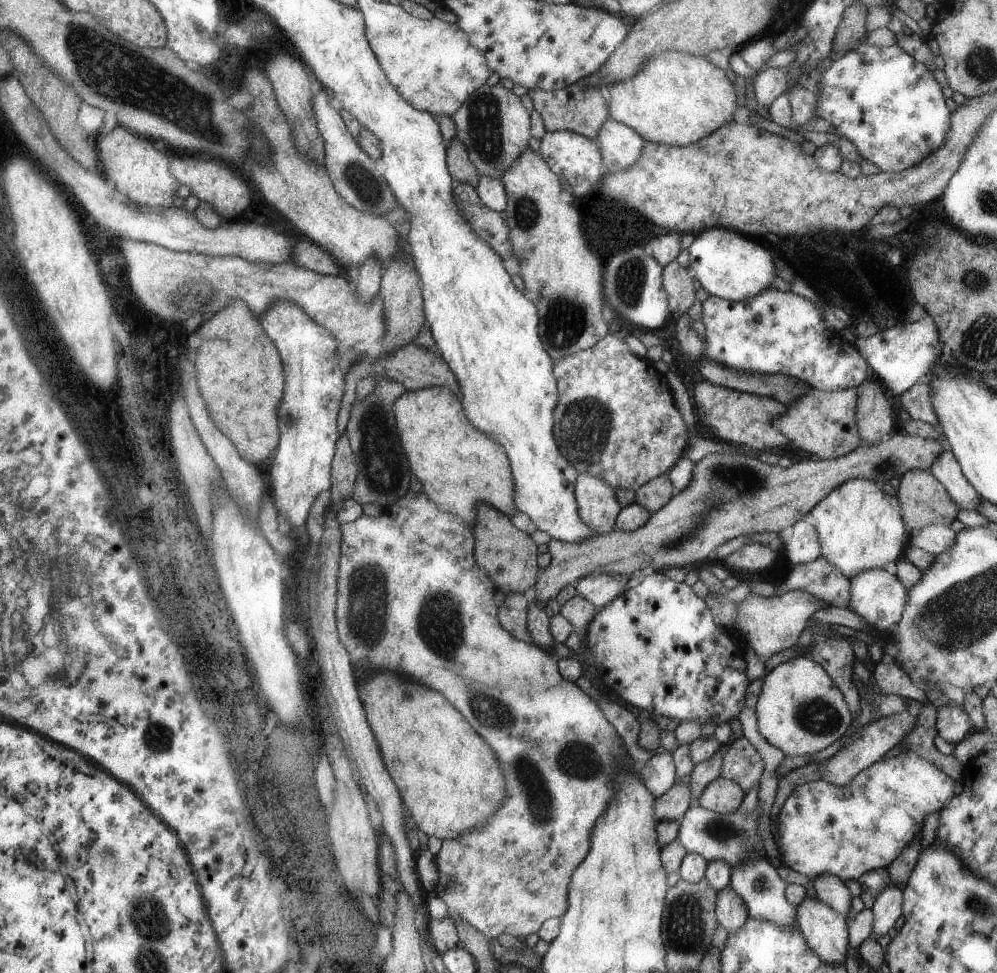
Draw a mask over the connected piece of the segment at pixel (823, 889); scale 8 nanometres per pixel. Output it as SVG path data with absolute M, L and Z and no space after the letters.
M823 875L812 879L811 892L824 905L831 907L838 915L848 918L851 912L853 895L846 884L833 875Z

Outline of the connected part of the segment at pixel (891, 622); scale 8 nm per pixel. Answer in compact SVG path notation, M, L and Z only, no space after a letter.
M883 569L865 571L858 577L852 578L850 609L879 631L891 630L904 615L909 590L896 577Z

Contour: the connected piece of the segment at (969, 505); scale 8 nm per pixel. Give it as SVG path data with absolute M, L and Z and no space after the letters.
M948 449L933 463L930 472L943 484L951 500L959 507L959 511L978 511L981 497L964 477L954 454Z

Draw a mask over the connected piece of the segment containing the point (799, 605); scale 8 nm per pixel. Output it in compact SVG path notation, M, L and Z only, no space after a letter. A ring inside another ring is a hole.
M796 590L769 598L758 596L749 591L748 597L738 605L736 620L732 628L736 628L744 634L746 646L751 646L758 659L764 664L770 657L794 647L806 628L808 618L812 617L820 608L828 606L809 593ZM762 650L768 650L770 656L764 658L766 654Z

